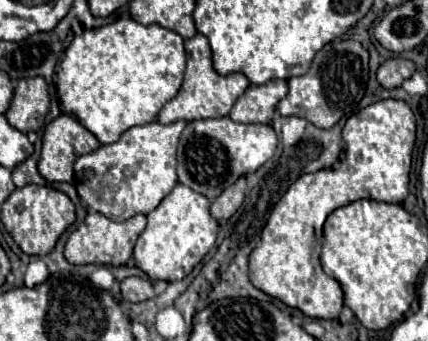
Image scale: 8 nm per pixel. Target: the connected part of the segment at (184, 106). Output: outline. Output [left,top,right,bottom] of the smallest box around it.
[157,33,249,125]

